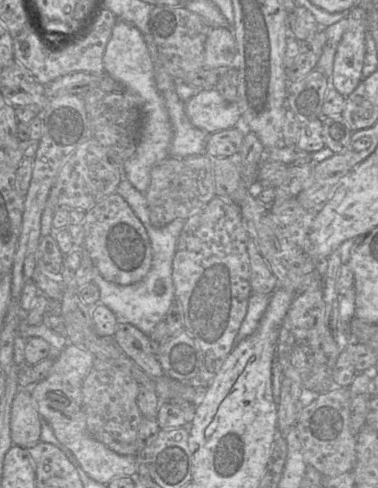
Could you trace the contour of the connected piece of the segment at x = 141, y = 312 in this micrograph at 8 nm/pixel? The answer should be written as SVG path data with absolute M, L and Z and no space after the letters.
M125 176L118 185L116 193L128 203L147 231L152 249L151 269L142 280L131 285L119 285L104 279L94 266L93 282L99 288L99 302L115 314L118 323L130 323L149 336L155 326L165 319L175 299L172 277L173 259L177 241L186 219L177 218L164 227L154 227L150 222L145 194L138 191Z

